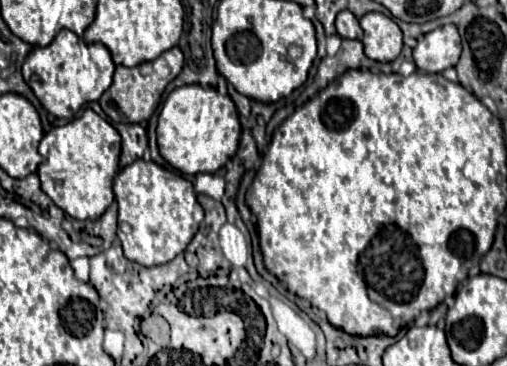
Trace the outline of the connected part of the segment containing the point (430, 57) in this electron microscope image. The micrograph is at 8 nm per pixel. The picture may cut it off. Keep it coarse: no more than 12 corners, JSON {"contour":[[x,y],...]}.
{"contour":[[453,25],[419,37],[417,69],[441,73],[455,67],[461,37]]}

